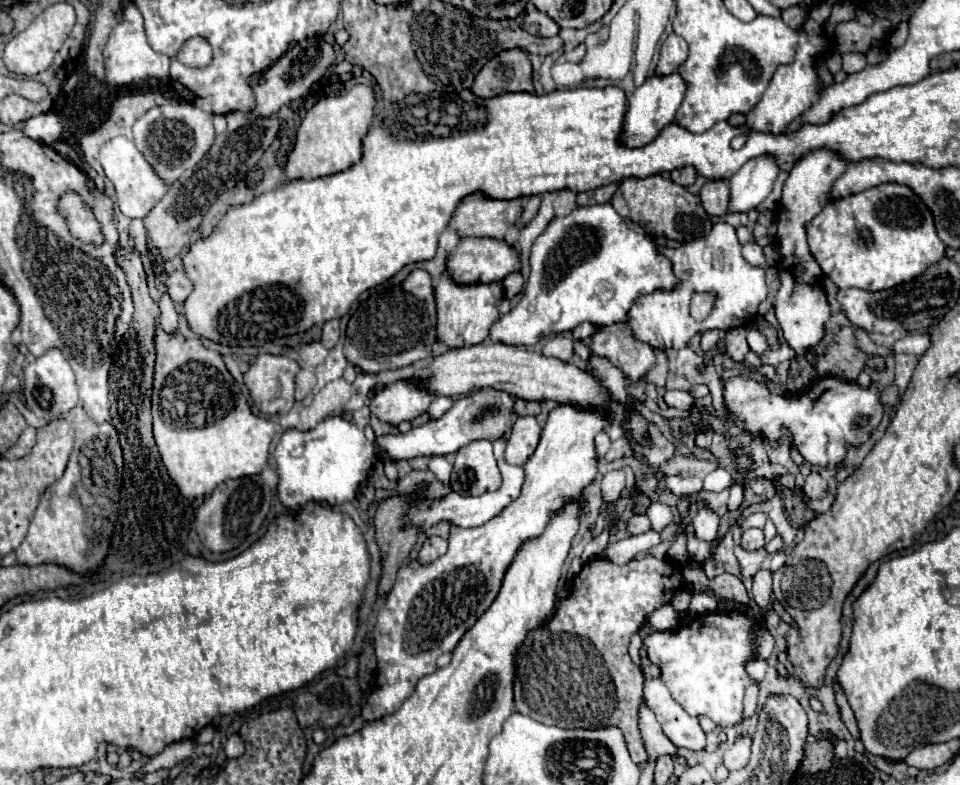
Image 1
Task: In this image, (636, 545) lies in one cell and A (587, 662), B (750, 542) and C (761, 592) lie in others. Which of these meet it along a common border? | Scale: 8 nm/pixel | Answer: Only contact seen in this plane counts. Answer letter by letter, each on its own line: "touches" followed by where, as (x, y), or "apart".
A: touches (623, 563)
B: apart
C: apart

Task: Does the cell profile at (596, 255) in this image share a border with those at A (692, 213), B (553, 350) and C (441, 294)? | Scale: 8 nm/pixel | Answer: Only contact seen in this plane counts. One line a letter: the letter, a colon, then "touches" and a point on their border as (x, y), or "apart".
A: touches (631, 220)
B: touches (552, 335)
C: touches (491, 325)

